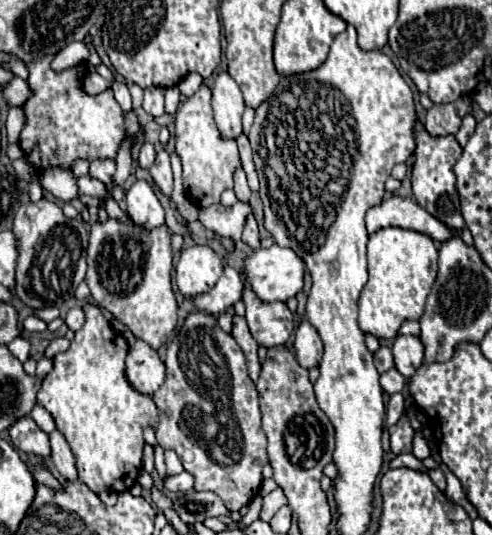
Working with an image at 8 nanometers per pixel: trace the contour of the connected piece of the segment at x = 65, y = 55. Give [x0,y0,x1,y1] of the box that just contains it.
[52,42,90,70]

